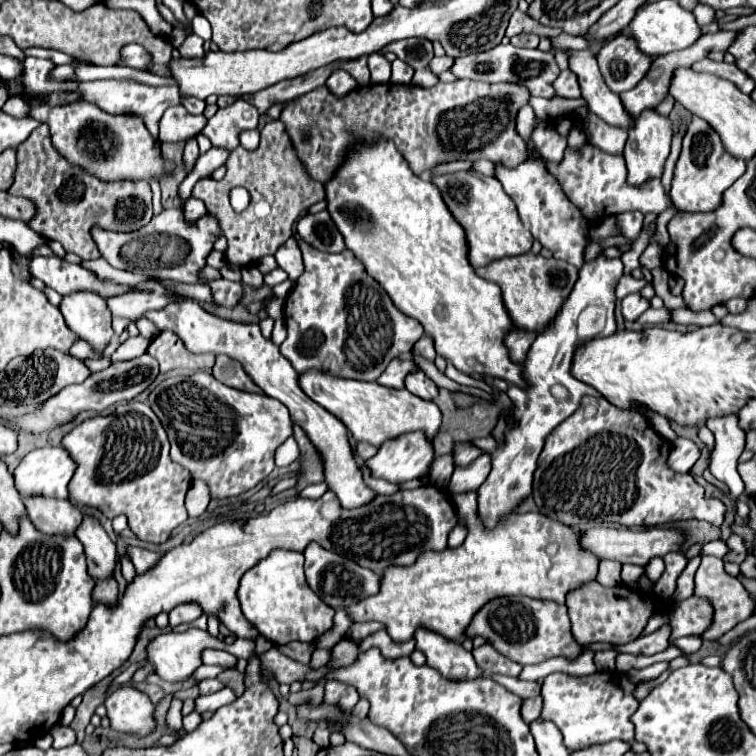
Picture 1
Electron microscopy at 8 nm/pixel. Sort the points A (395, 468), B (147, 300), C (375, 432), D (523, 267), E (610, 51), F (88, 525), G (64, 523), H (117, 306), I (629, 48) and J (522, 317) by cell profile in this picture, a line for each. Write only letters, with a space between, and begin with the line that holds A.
A
B H
C
D J
E I
F
G

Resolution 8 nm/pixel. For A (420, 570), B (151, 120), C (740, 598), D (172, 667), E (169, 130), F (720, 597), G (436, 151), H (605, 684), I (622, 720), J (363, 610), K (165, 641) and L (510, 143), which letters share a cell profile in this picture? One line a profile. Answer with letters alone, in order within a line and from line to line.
A J
B
C F
D K
E
G L
H I

